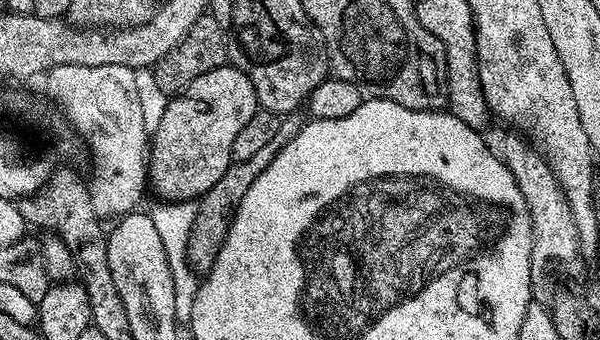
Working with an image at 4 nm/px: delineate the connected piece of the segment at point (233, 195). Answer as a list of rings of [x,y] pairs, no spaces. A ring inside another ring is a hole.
[[[298,111],[285,114],[276,131],[276,139],[272,139],[272,143],[268,143],[268,147],[263,147],[256,155],[252,155],[252,159],[231,163],[228,171],[224,171],[224,175],[220,175],[220,179],[216,179],[216,183],[212,183],[212,187],[208,187],[208,191],[203,197],[197,198],[198,210],[196,219],[192,221],[192,231],[188,237],[188,247],[186,248],[186,257],[190,261],[190,268],[195,273],[205,275],[210,272],[216,255],[220,255],[220,249],[224,247],[224,241],[230,230],[230,220],[233,219],[244,195],[248,195],[248,187],[252,187],[252,183],[256,183],[256,179],[266,170],[268,163],[272,163],[275,155],[302,130],[304,124],[302,115]]]

